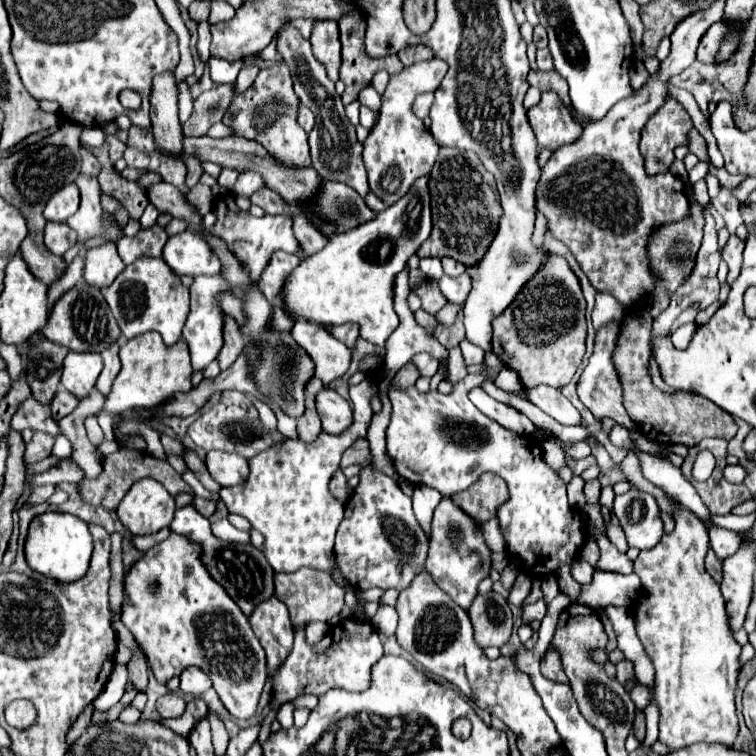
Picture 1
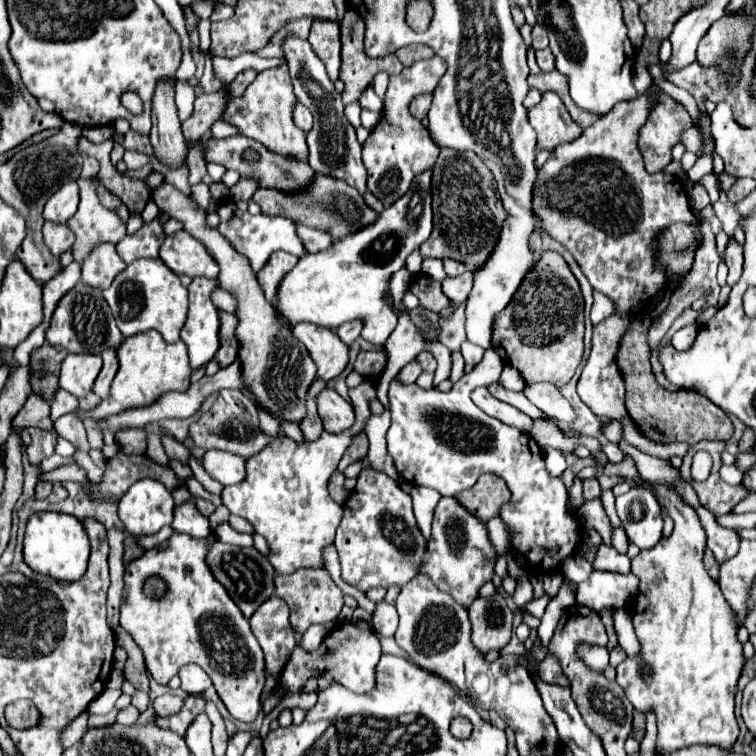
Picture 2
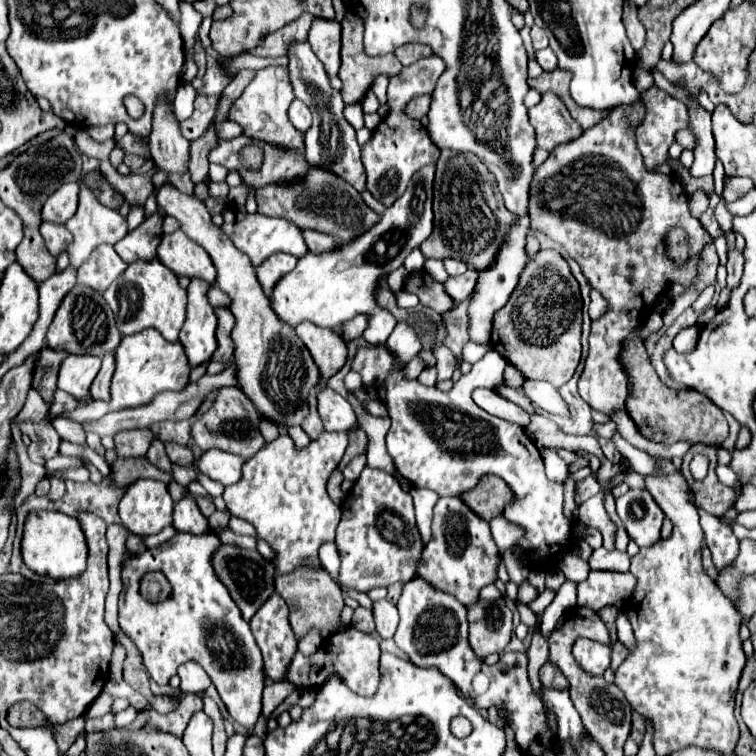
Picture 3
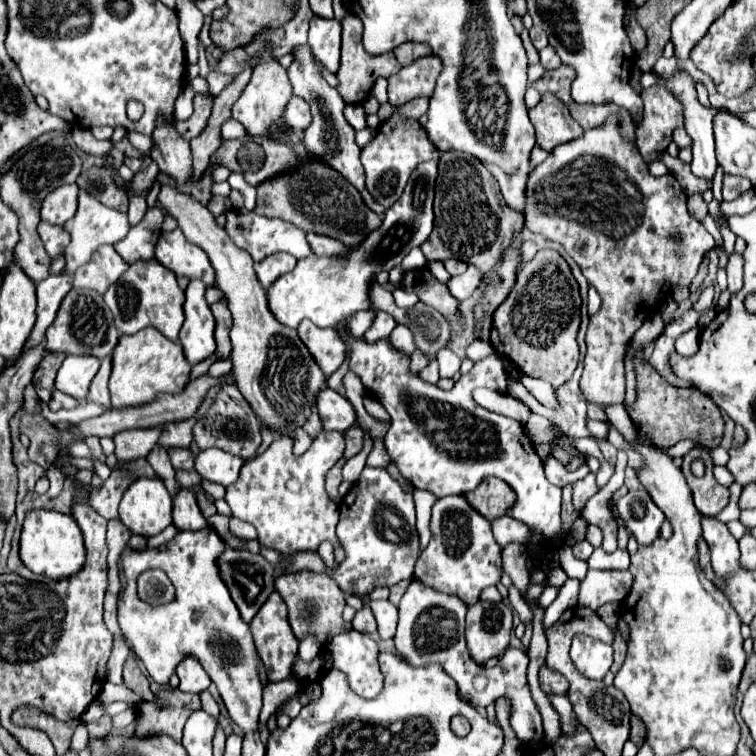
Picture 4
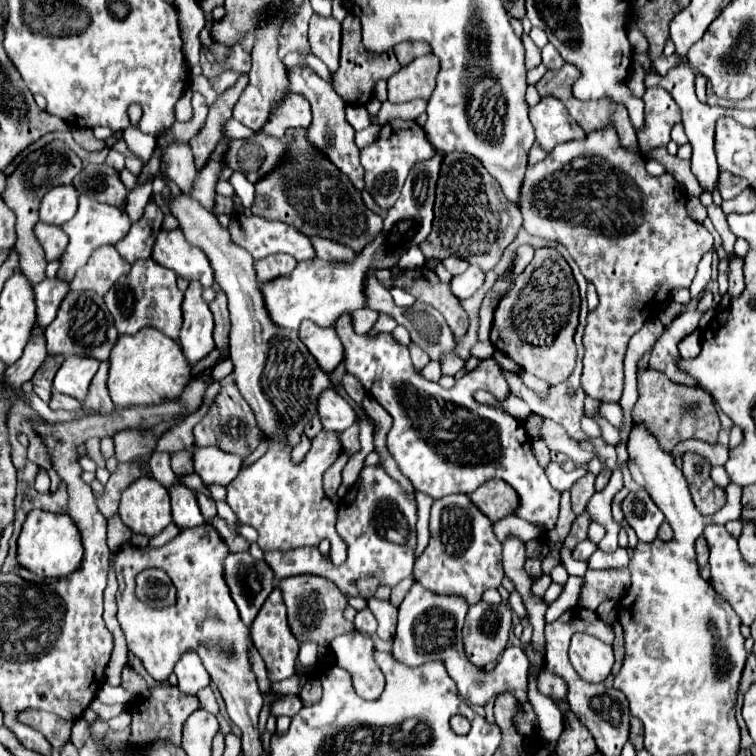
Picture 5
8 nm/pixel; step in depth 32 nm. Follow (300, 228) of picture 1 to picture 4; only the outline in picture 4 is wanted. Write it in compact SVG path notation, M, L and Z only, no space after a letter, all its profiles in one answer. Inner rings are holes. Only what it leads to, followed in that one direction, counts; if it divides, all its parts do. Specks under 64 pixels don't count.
M306 232L306 240L308 240L308 244L310 244L310 248L316 256L330 256L330 254L336 254L336 252L344 252L344 246L330 236Z

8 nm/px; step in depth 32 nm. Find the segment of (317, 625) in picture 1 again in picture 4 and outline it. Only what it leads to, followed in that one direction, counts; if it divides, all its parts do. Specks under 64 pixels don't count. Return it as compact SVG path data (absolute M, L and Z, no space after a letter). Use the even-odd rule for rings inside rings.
M314 636L300 640L300 652L298 654L302 660L312 660L318 652L320 652L320 642L316 642Z

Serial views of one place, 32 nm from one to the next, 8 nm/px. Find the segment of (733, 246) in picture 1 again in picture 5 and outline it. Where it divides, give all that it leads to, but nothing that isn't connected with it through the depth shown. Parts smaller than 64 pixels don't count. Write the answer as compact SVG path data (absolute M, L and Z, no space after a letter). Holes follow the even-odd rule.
M740 256L730 258L730 270L728 270L728 294L730 296L740 296L740 290L744 290L744 276L742 276L742 264L744 260Z

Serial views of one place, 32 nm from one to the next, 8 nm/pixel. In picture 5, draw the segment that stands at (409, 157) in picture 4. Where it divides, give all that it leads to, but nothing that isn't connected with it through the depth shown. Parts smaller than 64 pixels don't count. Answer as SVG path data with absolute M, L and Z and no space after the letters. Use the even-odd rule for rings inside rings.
M394 120L387 123L382 126L378 139L368 148L364 148L360 156L362 166L366 170L366 190L382 210L388 210L400 198L404 180L408 172L414 168L414 164L428 160L432 156L436 156L436 150L428 142L423 128L414 120Z

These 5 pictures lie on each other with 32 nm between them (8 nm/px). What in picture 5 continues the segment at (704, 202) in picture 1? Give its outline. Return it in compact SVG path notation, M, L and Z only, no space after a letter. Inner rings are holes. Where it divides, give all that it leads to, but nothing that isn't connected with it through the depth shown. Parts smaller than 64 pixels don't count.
M690 197L687 200L686 208L689 216L698 223L702 224L707 218L707 208L700 202L699 197Z

